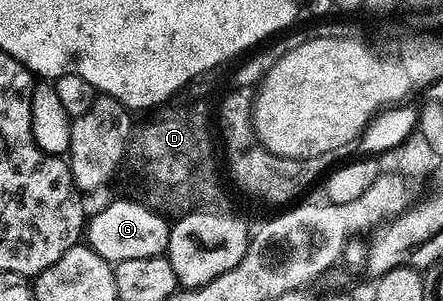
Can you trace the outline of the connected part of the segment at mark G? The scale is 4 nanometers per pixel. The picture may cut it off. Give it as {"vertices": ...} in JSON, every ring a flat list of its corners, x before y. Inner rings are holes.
{"vertices":[[136,200,114,201,106,205,98,214,89,218,84,229,84,241,91,249,97,249,103,259,117,263,124,259,157,257,165,254,170,238,167,218,152,212]]}

